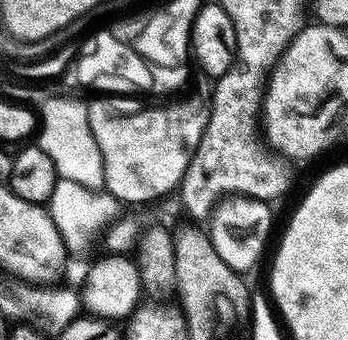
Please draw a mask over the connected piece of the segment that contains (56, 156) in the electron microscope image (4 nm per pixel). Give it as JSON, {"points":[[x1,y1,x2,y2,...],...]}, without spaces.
{"points":[[74,97,48,98,42,105,42,113,40,109,36,144,44,151,44,155,48,155,48,159,52,159,52,167,56,167,61,180,93,191,105,190,104,159,100,155,100,147,96,147,96,137,92,135,92,127,88,123,88,105,85,100,77,101]]}

